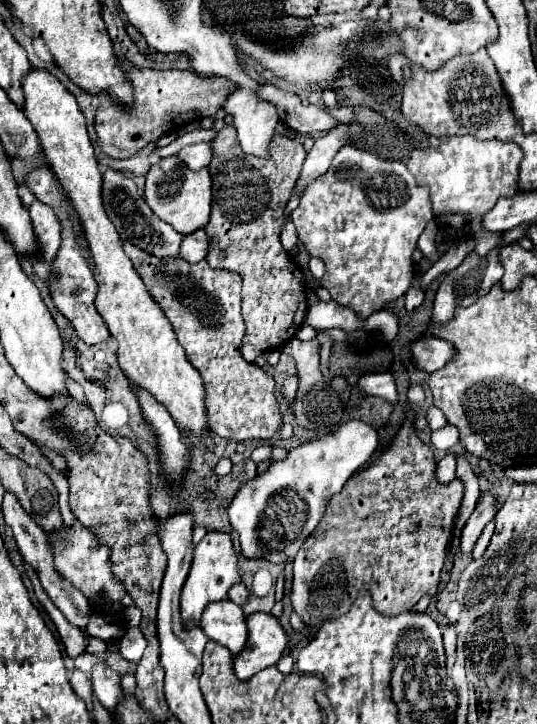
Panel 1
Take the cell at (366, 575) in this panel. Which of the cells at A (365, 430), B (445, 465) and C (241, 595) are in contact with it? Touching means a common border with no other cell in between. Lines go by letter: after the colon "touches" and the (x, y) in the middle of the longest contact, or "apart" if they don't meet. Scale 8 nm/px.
A: touches (326, 507)
B: touches (438, 480)
C: apart

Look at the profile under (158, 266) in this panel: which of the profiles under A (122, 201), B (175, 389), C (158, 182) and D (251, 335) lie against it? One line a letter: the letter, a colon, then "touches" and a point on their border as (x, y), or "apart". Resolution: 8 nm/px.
A: touches (148, 251)
B: touches (174, 332)
C: apart
D: touches (240, 305)

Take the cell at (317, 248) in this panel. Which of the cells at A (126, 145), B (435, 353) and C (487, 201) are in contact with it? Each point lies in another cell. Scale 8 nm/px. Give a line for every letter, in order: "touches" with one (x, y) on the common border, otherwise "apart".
A: apart
B: apart
C: touches (422, 187)

